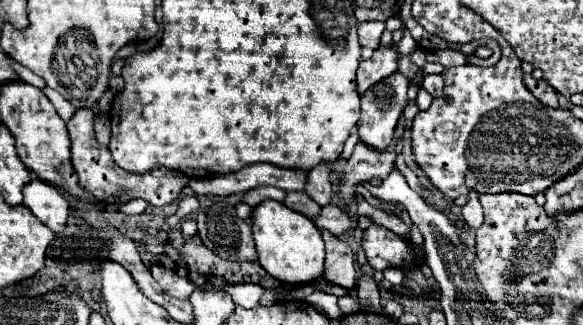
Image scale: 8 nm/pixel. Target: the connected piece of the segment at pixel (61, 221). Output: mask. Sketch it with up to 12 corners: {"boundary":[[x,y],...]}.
{"boundary":[[33,179],[23,195],[31,213],[53,233],[67,227],[69,201]]}

